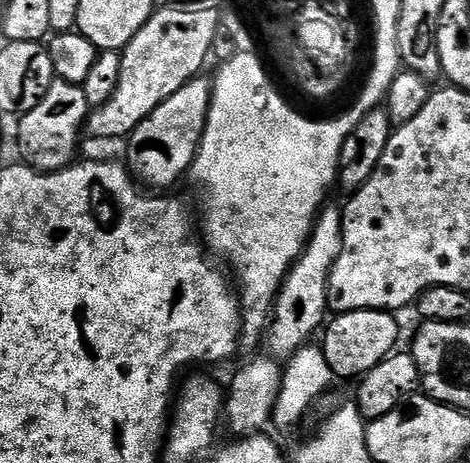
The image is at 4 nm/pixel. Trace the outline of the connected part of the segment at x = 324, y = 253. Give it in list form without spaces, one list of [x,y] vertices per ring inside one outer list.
[[[324,207],[319,215],[315,218],[315,226],[311,230],[311,236],[307,240],[307,244],[303,247],[303,253],[299,259],[295,261],[295,265],[291,267],[286,278],[283,280],[282,287],[279,288],[279,297],[275,299],[275,307],[273,315],[269,320],[269,327],[265,332],[265,340],[267,336],[267,356],[259,356],[256,360],[251,360],[235,377],[231,380],[231,392],[225,396],[225,424],[231,427],[232,437],[242,438],[244,436],[257,436],[264,431],[266,424],[272,423],[275,415],[275,403],[279,397],[279,388],[283,384],[282,363],[278,364],[275,360],[286,362],[302,350],[308,347],[311,335],[324,327],[325,321],[329,316],[327,306],[327,283],[329,282],[329,274],[333,270],[333,266],[337,262],[337,254],[341,252],[343,245],[343,214],[337,207]]]

